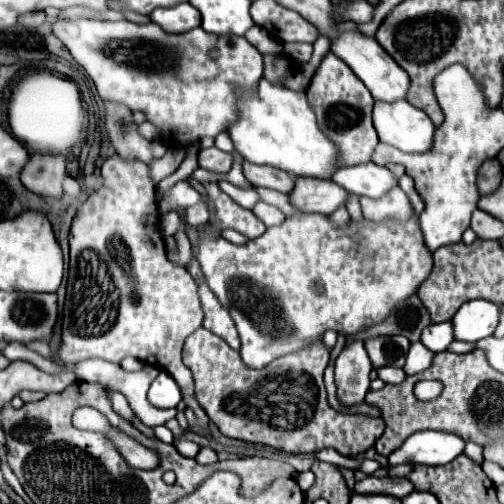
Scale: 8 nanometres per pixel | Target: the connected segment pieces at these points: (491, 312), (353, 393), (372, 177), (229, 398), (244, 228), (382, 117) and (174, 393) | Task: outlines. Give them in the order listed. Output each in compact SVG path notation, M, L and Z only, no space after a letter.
M484 299L468 301L452 317L454 339L476 343L484 337L490 337L498 325L498 317L500 307L496 303L488 303Z
M354 341L346 349L342 349L334 367L336 395L342 405L352 407L364 401L364 395L370 389L370 371L372 365L368 361L362 341Z
M372 161L342 167L332 175L332 181L336 181L340 187L344 187L354 195L366 195L372 199L382 197L384 193L388 193L388 189L398 185L398 181L386 167L380 167Z
M200 327L196 329L184 343L182 361L192 371L194 377L194 391L196 401L206 411L208 419L220 429L222 435L246 443L262 443L276 451L284 453L318 453L322 449L336 449L344 457L358 457L366 449L374 445L374 441L382 435L384 423L382 419L370 419L364 415L348 415L348 413L336 413L328 401L326 401L326 389L324 389L324 369L330 359L330 351L322 345L322 341L316 341L296 353L284 355L276 361L272 361L264 369L250 369L242 363L240 353L230 349L220 337L210 333L208 329Z
M206 183L204 187L216 205L216 219L218 219L218 225L222 229L226 229L226 227L236 229L238 233L242 233L250 239L260 237L266 231L264 223L252 211L238 207L226 193L222 193L218 189L216 183Z
M398 99L394 103L384 103L384 101L376 101L374 109L372 109L372 121L374 121L374 129L378 133L378 139L382 143L394 145L404 153L424 153L432 147L432 137L434 137L434 125L428 119L428 115L420 109L416 109L414 105L410 105L404 99Z
M160 371L158 377L152 381L150 385L150 391L148 391L148 399L152 405L156 407L162 407L162 409L168 409L168 407L176 407L180 403L180 387L176 385L176 381Z

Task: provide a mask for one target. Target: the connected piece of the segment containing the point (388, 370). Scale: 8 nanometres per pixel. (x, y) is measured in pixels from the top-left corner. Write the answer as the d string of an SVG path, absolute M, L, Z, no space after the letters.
M384 367L378 369L378 379L382 379L388 385L398 385L406 379L406 373L402 369L392 369L392 367Z

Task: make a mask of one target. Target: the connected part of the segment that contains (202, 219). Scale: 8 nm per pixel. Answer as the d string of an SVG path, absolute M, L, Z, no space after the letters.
M202 201L200 205L194 205L194 207L188 207L184 211L184 217L186 217L186 223L192 225L194 229L200 229L206 221L208 221L208 207L206 207L206 201Z

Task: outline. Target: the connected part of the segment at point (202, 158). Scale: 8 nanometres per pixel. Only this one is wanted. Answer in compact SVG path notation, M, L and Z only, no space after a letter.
M216 147L210 149L200 149L198 153L198 165L202 169L214 171L214 173L226 173L232 167L232 153L224 153Z

